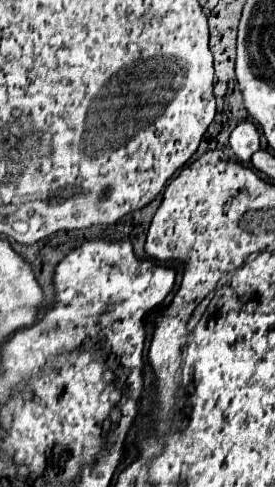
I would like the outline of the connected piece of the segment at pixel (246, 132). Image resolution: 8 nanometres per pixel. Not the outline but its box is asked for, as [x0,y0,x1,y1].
[229,121,259,163]

